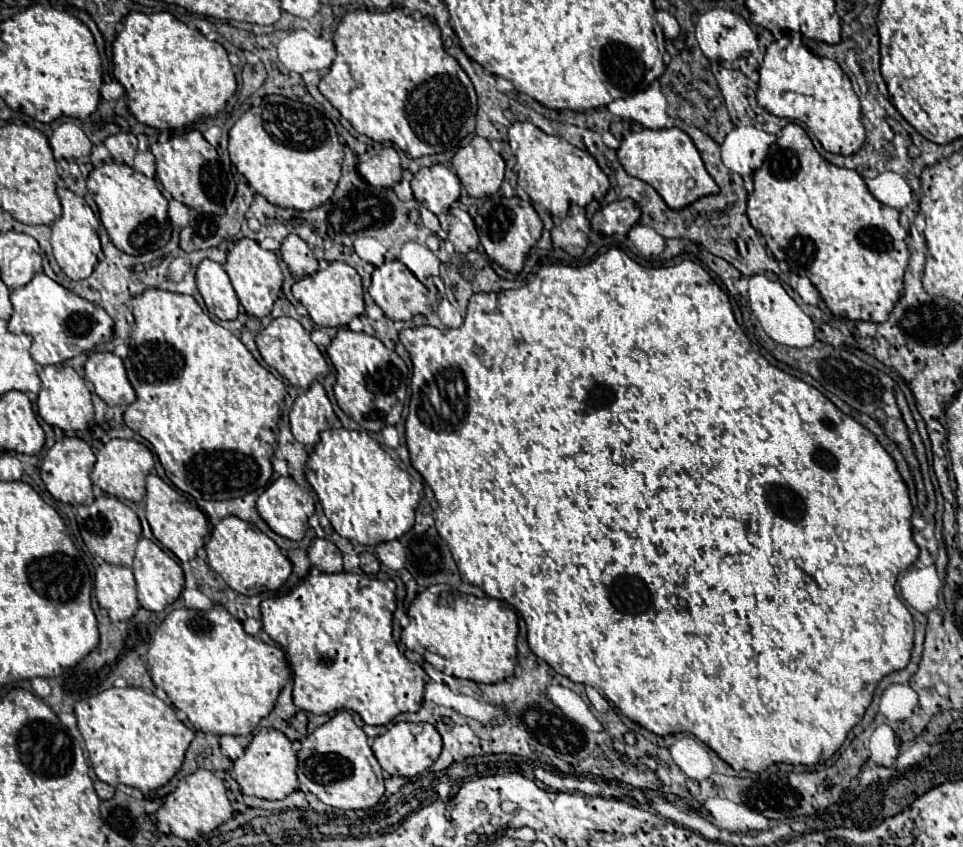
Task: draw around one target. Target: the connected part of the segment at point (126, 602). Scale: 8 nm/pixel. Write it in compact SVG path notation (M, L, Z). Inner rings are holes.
M101 563L95 569L95 597L113 621L127 621L139 609L135 577L129 567Z

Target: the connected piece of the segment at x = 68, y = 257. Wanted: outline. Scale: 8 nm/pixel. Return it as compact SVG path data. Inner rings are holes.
M57 187L57 195L63 205L63 215L51 225L53 255L69 279L81 281L93 273L93 267L97 263L97 253L101 251L99 235L97 235L95 227L91 225L91 221L97 221L97 217L91 211L91 207L87 205L87 201L79 195L75 195L73 191L69 191L67 187Z

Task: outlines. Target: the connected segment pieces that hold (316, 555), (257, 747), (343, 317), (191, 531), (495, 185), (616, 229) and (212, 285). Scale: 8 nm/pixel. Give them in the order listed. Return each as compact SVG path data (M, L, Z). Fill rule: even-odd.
M313 539L309 547L309 561L323 573L339 573L343 571L343 555L335 547L333 541L327 539Z
M259 729L245 755L233 761L231 777L241 785L247 795L261 799L283 799L299 787L297 781L297 755L293 753L291 741L277 729Z
M333 261L325 271L307 275L293 285L295 299L303 303L303 307L309 311L309 317L317 327L345 327L353 317L363 315L365 311L363 294L359 273L343 261Z
M147 475L147 495L145 495L145 513L147 521L151 525L153 535L157 541L161 541L167 549L171 549L181 561L191 561L199 547L207 543L211 537L211 527L207 515L185 495L181 495L177 489L169 487L161 477Z
M473 137L473 141L465 147L461 147L455 157L451 159L451 167L461 179L463 187L471 197L489 197L495 195L503 183L503 173L505 173L505 161L499 153L495 153L485 137Z
M621 199L601 207L591 219L591 229L603 235L627 235L639 217L639 205L633 199Z
M203 259L197 267L197 289L205 301L205 307L211 315L219 319L235 319L239 301L231 287L231 281L225 269L211 261Z

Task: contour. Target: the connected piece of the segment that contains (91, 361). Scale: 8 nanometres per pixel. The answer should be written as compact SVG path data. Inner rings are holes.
M109 351L87 357L85 379L95 385L95 393L107 405L129 405L135 401L135 391L127 379L123 361Z

